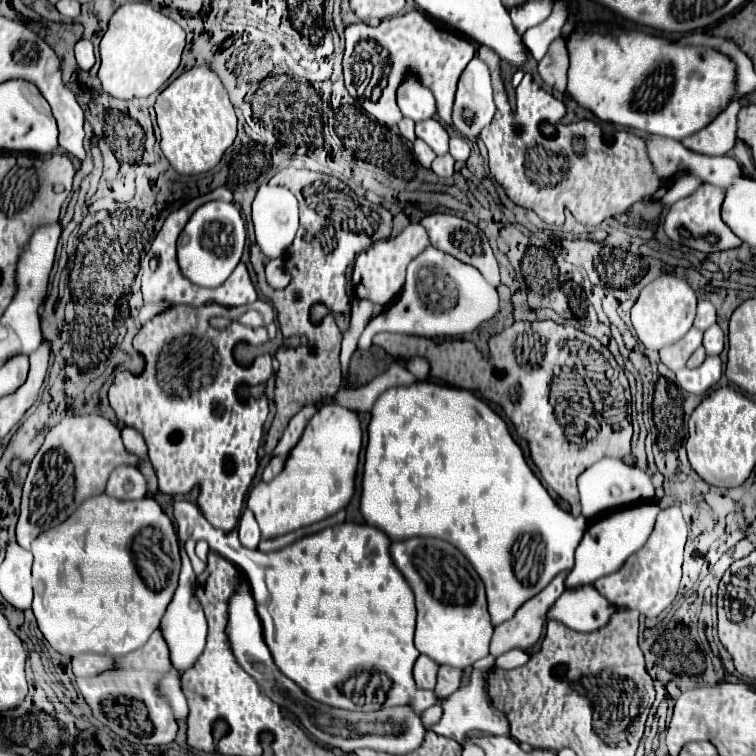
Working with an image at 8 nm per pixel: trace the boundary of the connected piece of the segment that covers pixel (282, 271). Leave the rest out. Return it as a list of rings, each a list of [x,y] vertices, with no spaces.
[[[272,259],[266,263],[266,279],[274,289],[284,289],[290,283],[290,273],[284,267],[282,259]]]

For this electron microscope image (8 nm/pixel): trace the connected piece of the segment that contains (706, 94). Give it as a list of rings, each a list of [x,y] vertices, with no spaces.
[[[594,29],[594,33],[586,33],[586,37],[580,37],[578,41],[568,41],[566,47],[570,53],[568,93],[598,119],[614,125],[682,141],[704,129],[722,109],[728,107],[730,97],[734,95],[734,65],[730,65],[728,57],[722,57],[712,49],[678,47],[662,37],[642,31],[606,29]]]

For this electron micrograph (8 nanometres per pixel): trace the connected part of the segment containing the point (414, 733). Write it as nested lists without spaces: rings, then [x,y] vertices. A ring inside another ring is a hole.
[[[244,577],[238,587],[238,593],[234,593],[230,598],[228,637],[232,641],[234,655],[236,655],[238,663],[242,665],[242,669],[256,679],[256,683],[268,693],[268,697],[272,701],[290,709],[300,719],[304,729],[308,729],[320,743],[324,743],[328,747],[338,747],[342,751],[370,747],[370,749],[386,751],[386,753],[394,753],[394,755],[410,753],[410,751],[418,749],[418,745],[422,743],[426,729],[422,725],[422,719],[410,707],[380,709],[376,713],[346,713],[342,709],[326,707],[326,705],[310,699],[298,685],[294,685],[294,681],[284,677],[280,673],[280,669],[274,665],[270,649],[266,647],[266,643],[262,639],[262,625],[260,625],[256,607],[254,607],[254,599],[250,595],[250,587]],[[360,723],[362,723],[362,727],[360,727]]]

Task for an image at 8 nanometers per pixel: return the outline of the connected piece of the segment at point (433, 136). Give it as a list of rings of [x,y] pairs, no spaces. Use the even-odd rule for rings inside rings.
[[[436,119],[416,123],[416,137],[422,139],[436,155],[448,153],[448,133]]]

